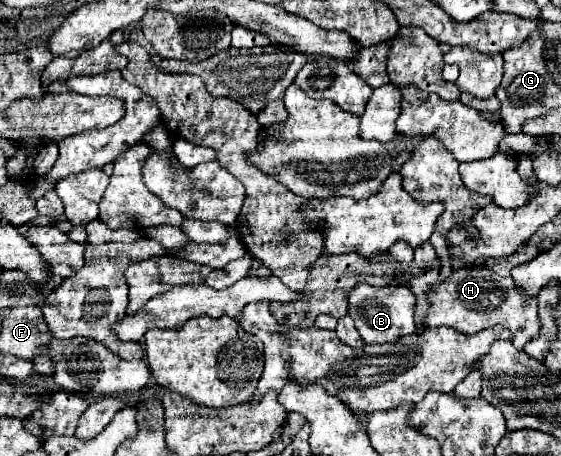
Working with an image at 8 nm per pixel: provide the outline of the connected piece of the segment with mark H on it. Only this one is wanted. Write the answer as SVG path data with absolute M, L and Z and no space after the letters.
M470 266L454 270L448 278L440 280L438 286L434 286L428 294L430 310L424 316L424 326L448 326L462 334L476 334L480 330L492 328L492 326L506 326L512 330L512 342L514 346L524 348L524 344L532 338L536 338L540 326L538 326L538 314L536 314L536 298L526 304L528 298L516 290L512 278L502 278L496 272L488 270L486 266Z

